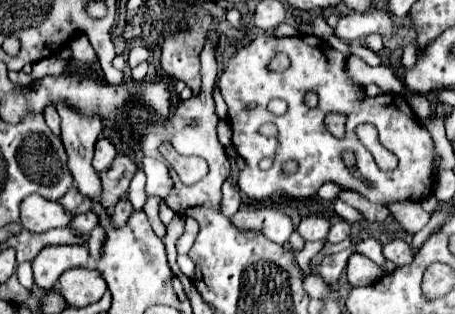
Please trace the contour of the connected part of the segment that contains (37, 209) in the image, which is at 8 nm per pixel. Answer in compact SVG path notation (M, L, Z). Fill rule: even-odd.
M30 195L20 205L20 223L30 233L44 233L54 227L66 227L74 215L60 203L48 201L40 195Z

